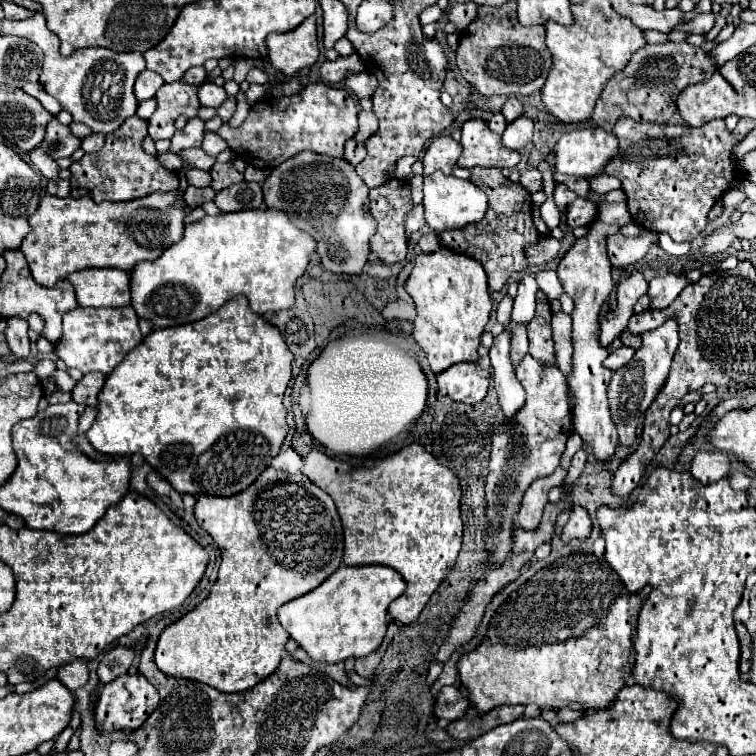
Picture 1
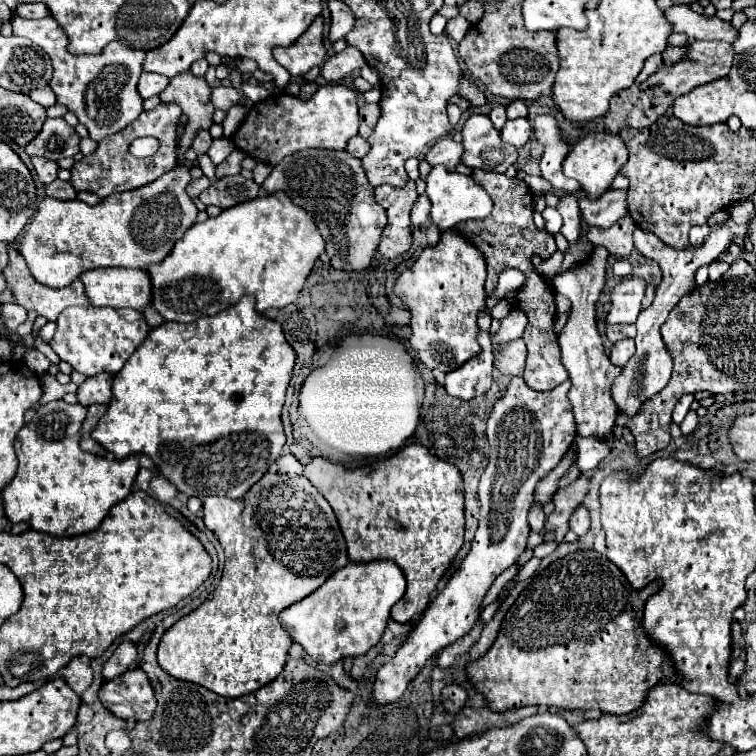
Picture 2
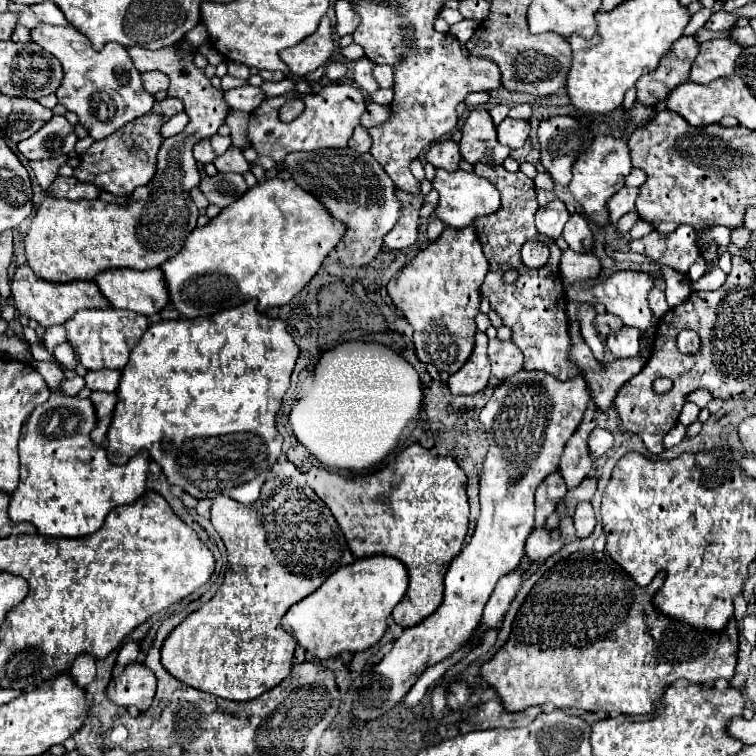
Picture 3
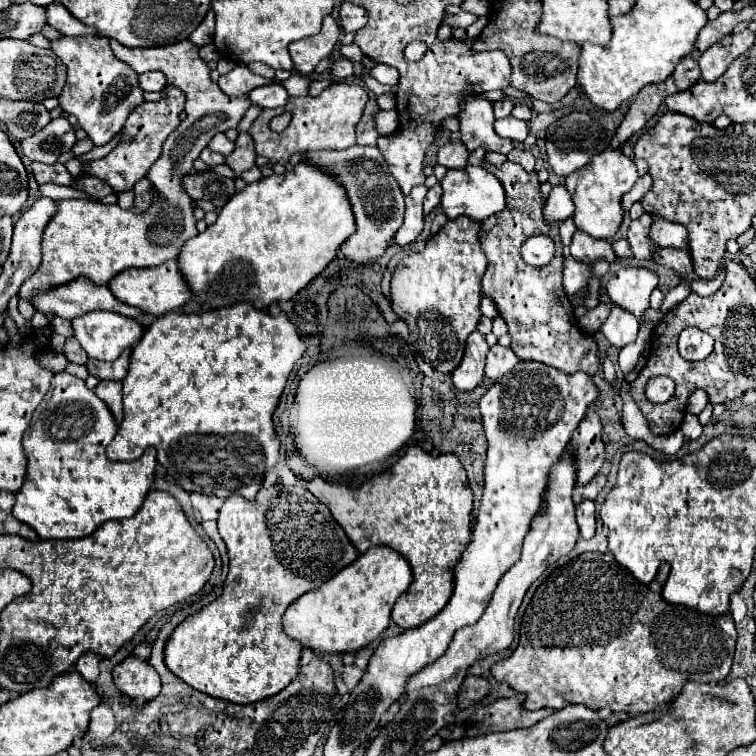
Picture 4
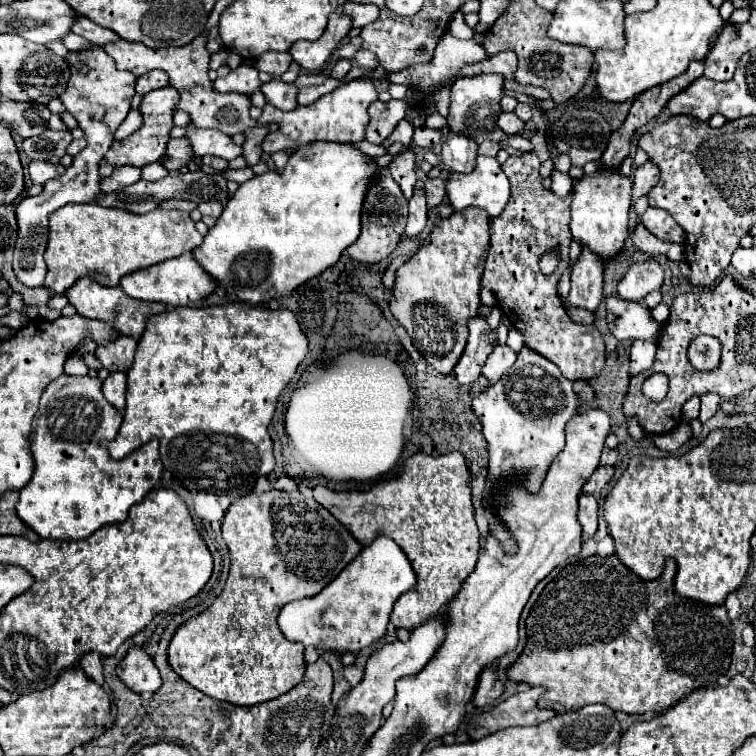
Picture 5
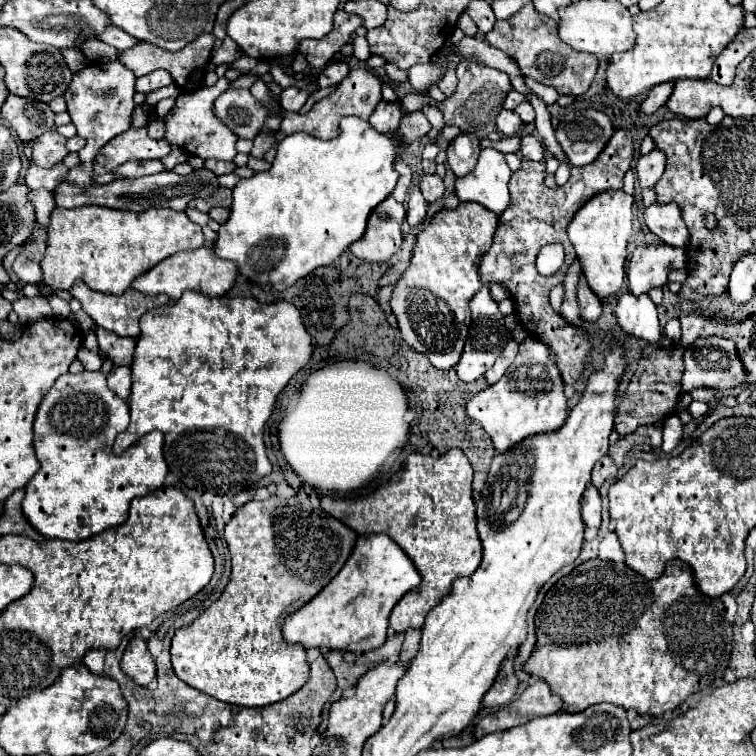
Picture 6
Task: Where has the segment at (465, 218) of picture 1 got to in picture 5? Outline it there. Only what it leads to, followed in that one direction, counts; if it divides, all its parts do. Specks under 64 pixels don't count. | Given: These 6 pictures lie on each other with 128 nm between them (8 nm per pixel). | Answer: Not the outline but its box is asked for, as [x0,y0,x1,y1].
[446,156,510,218]

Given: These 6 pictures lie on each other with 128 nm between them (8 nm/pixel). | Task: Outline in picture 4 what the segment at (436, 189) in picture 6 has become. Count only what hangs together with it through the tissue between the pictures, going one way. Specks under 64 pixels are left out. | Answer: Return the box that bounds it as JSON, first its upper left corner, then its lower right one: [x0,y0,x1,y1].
[424,184,442,214]

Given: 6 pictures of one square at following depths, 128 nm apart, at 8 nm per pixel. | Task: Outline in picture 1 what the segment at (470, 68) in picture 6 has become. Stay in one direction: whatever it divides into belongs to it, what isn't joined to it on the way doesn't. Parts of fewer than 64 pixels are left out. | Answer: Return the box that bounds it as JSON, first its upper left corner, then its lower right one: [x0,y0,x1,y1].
[458,118,520,168]

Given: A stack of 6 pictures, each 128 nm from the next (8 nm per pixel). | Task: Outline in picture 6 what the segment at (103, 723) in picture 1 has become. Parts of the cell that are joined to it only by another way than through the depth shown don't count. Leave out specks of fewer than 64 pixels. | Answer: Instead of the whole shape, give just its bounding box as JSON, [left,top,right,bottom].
[120,638,156,688]

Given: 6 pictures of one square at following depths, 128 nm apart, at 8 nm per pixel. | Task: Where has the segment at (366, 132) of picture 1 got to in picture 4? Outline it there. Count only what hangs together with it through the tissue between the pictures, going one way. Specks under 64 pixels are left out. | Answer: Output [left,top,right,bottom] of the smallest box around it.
[374,110,398,136]

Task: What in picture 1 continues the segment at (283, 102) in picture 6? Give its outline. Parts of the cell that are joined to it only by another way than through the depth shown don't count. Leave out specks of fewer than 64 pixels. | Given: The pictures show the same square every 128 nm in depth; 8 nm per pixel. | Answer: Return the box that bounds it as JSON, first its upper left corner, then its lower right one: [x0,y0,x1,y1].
[198,82,228,108]

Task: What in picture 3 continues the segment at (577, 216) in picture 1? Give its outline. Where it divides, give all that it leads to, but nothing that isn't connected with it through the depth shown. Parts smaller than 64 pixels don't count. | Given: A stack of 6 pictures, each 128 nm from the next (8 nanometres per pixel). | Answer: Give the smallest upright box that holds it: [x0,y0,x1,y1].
[608,188,638,224]

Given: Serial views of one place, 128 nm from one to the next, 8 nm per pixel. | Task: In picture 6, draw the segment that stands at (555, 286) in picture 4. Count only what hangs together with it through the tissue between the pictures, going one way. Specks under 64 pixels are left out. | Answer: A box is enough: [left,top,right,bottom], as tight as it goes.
[480,130,634,386]

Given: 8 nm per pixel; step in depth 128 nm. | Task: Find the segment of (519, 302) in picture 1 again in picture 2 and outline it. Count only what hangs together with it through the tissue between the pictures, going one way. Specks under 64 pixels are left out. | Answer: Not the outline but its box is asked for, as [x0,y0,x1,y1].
[492,308,528,352]

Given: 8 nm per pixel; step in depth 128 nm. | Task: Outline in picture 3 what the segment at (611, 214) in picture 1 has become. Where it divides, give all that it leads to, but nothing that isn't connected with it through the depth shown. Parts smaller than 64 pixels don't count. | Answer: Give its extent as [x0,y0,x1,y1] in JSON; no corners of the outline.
[568,322,642,412]

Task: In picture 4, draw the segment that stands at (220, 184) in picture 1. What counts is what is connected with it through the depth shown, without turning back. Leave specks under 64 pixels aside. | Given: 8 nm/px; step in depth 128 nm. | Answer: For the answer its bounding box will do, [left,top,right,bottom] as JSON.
[224,132,256,178]

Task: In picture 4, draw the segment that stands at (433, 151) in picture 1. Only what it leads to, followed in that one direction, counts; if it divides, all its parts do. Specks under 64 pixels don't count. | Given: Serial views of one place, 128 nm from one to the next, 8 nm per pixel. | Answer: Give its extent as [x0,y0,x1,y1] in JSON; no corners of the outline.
[436,140,468,168]

